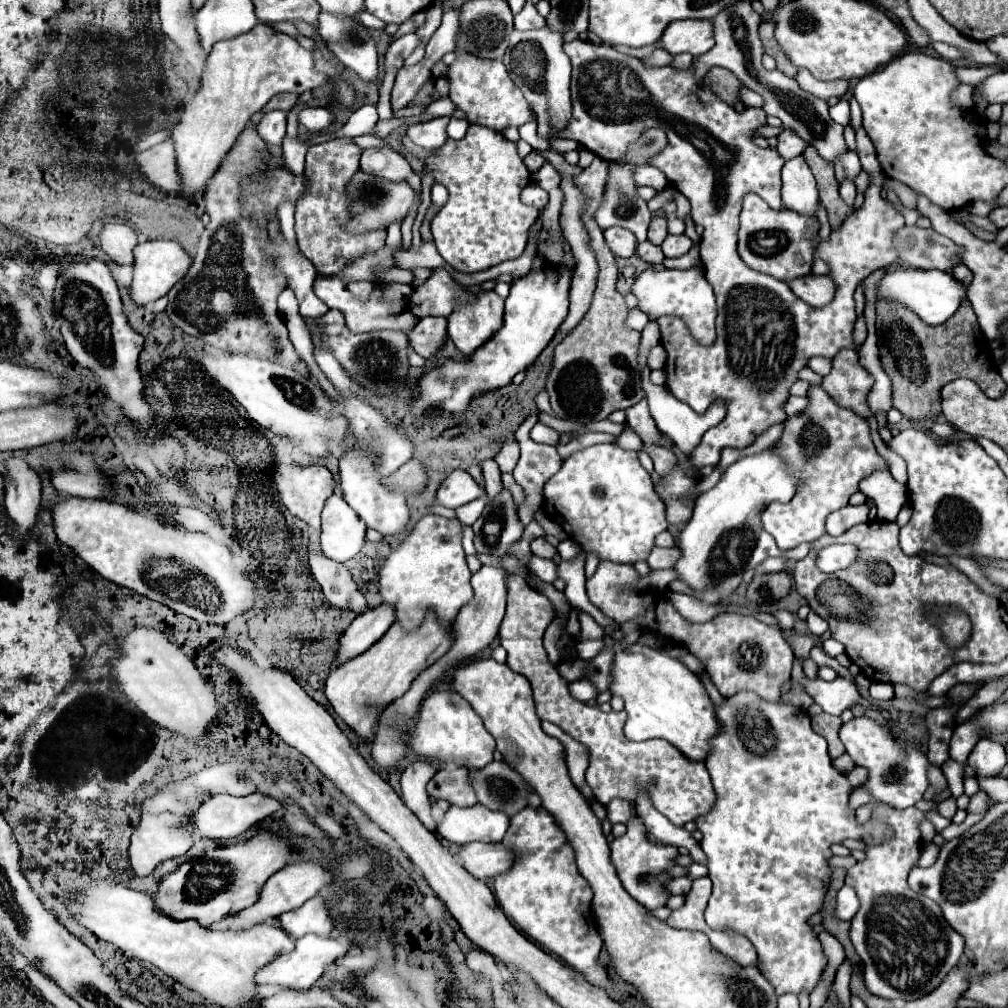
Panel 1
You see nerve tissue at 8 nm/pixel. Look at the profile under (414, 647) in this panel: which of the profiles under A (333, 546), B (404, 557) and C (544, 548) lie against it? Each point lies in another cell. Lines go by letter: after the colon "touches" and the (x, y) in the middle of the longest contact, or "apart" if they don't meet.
A: apart
B: touches (421, 622)
C: apart

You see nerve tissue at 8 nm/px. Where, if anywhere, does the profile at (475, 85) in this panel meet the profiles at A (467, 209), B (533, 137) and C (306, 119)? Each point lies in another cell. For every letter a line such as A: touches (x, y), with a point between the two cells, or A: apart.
A: touches (486, 126)
B: touches (527, 121)
C: apart

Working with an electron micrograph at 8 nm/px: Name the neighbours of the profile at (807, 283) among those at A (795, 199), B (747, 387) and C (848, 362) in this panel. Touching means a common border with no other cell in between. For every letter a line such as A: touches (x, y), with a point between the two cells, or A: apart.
A: apart
B: touches (809, 303)
C: apart

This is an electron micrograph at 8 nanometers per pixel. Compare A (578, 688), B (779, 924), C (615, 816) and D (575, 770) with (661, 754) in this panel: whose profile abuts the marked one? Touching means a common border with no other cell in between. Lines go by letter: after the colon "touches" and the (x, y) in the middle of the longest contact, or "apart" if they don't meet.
A: touches (572, 696)
B: touches (714, 791)
C: touches (620, 799)
D: touches (582, 745)

